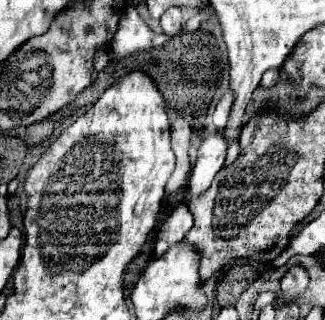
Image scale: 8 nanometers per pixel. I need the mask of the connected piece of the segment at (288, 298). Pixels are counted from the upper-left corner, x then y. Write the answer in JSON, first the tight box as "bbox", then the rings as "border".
{"bbox":[278,266,308,302],"border":[[[294,266],[280,282],[280,290],[278,290],[278,302],[292,302],[298,298],[298,294],[302,294],[308,286],[308,274],[304,268]]]}

